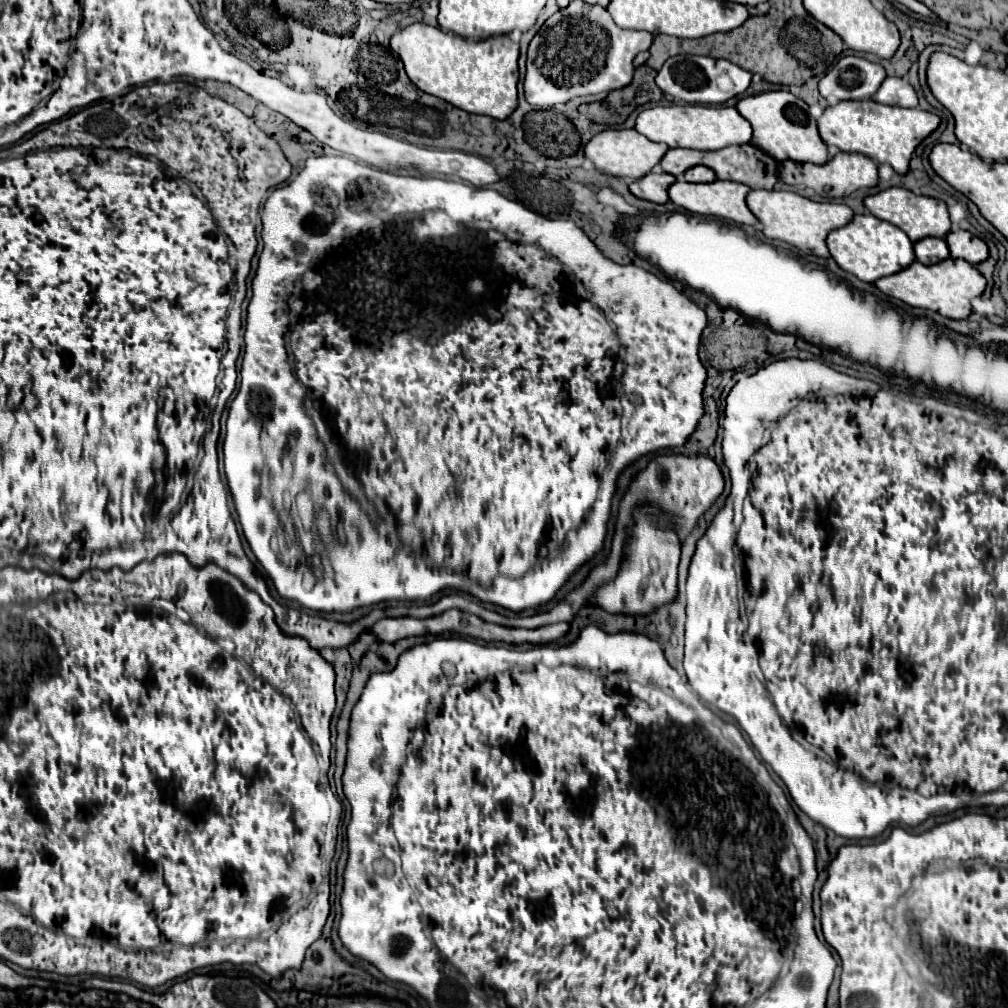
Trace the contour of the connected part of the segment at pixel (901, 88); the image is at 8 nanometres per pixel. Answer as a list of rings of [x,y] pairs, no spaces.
[[[886,77],[872,99],[878,103],[896,105],[896,107],[916,107],[918,105],[914,87],[902,77]]]

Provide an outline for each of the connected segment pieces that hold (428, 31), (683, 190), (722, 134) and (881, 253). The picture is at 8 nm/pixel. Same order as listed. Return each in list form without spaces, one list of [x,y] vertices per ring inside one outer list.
[[[412,23],[392,35],[392,51],[400,53],[412,83],[448,103],[476,115],[506,119],[518,105],[518,43],[502,35],[488,41],[470,41],[426,23]]]
[[[676,179],[676,183],[672,183],[668,193],[670,193],[670,199],[686,211],[700,213],[700,215],[714,215],[714,217],[722,217],[722,219],[732,219],[732,221],[742,223],[742,225],[754,225],[756,217],[746,207],[748,191],[750,191],[748,185],[740,185],[734,181],[716,179],[712,183],[686,183],[684,179]]]
[[[657,105],[642,111],[636,117],[636,131],[646,135],[650,141],[666,143],[668,147],[686,147],[698,151],[714,151],[730,145],[744,145],[752,137],[750,123],[738,115],[736,107],[725,105]]]
[[[870,213],[854,215],[854,219],[848,225],[830,231],[826,243],[828,243],[830,255],[834,257],[834,261],[846,273],[852,273],[854,277],[858,277],[860,281],[866,281],[866,283],[874,283],[876,279],[886,277],[886,275],[894,275],[898,271],[906,269],[916,259],[912,241],[908,239],[908,235],[902,229],[898,229],[896,225],[882,221]]]

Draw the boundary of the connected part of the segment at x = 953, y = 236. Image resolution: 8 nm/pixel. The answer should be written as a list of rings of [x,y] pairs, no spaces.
[[[950,231],[946,237],[950,257],[964,259],[972,265],[984,261],[988,257],[988,247],[982,239],[974,237],[970,231]]]

